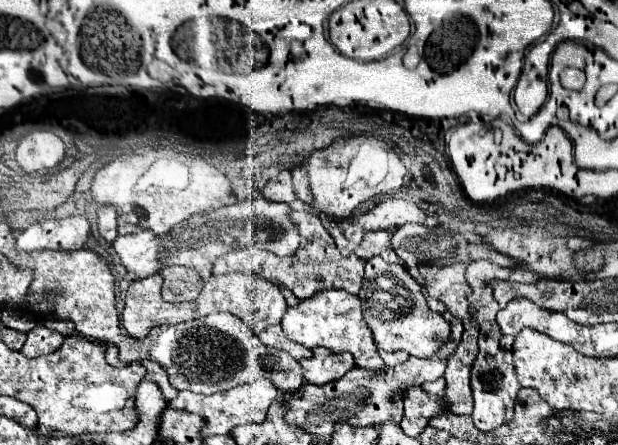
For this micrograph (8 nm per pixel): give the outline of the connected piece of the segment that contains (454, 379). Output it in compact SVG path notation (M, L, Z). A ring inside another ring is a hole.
M466 317L462 323L464 323L464 335L458 349L448 359L444 379L450 411L456 415L470 415L474 405L470 389L470 369L478 351L478 323L472 317Z

